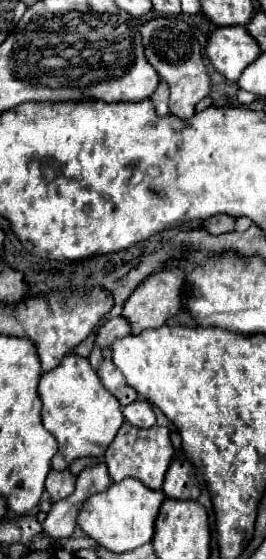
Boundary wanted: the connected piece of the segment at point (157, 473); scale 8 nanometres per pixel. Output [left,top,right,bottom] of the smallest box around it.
[104,421,174,489]

